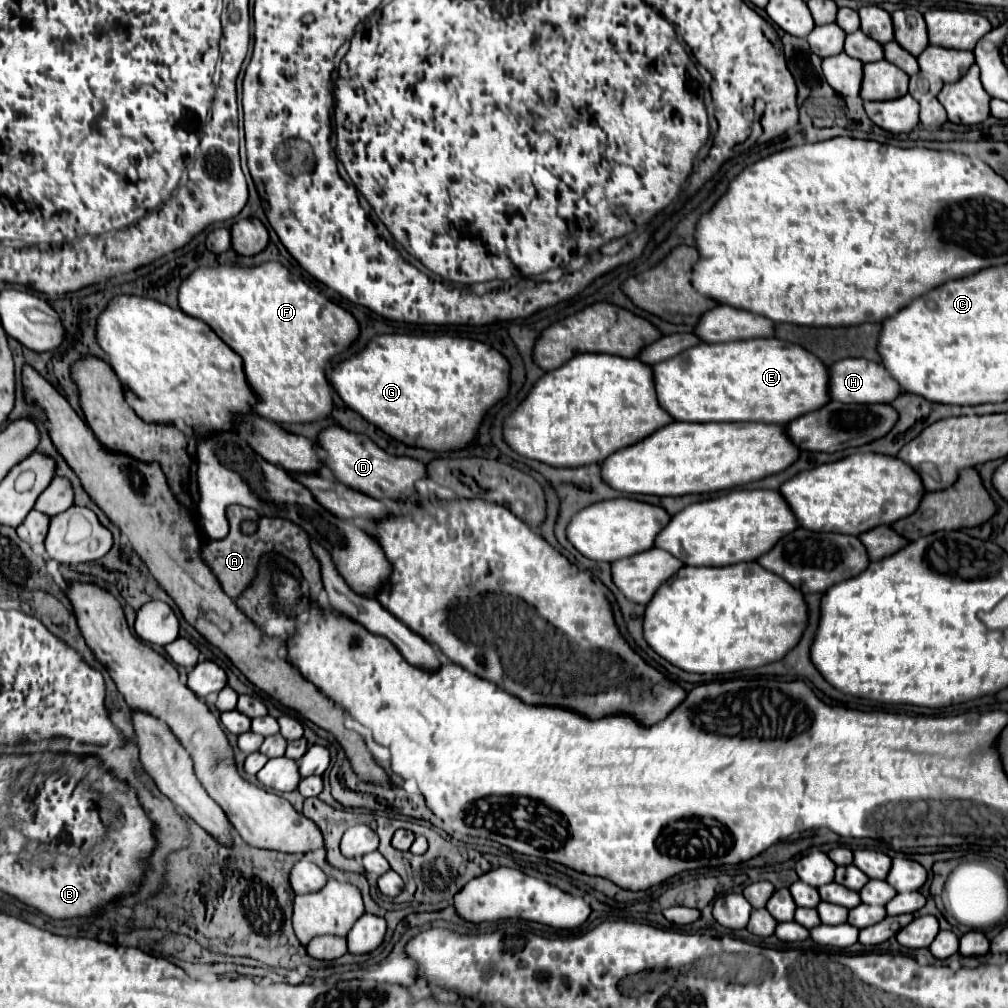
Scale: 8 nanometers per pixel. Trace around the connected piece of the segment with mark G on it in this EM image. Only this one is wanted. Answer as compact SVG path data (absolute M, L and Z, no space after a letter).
M375 335L365 349L331 365L327 379L349 409L389 437L431 451L461 449L475 437L483 413L509 389L507 359L483 345L451 335Z

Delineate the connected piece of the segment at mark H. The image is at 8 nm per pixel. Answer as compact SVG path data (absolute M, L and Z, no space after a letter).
M841 359L827 367L829 397L841 403L889 403L899 395L897 381L879 365L867 359Z

